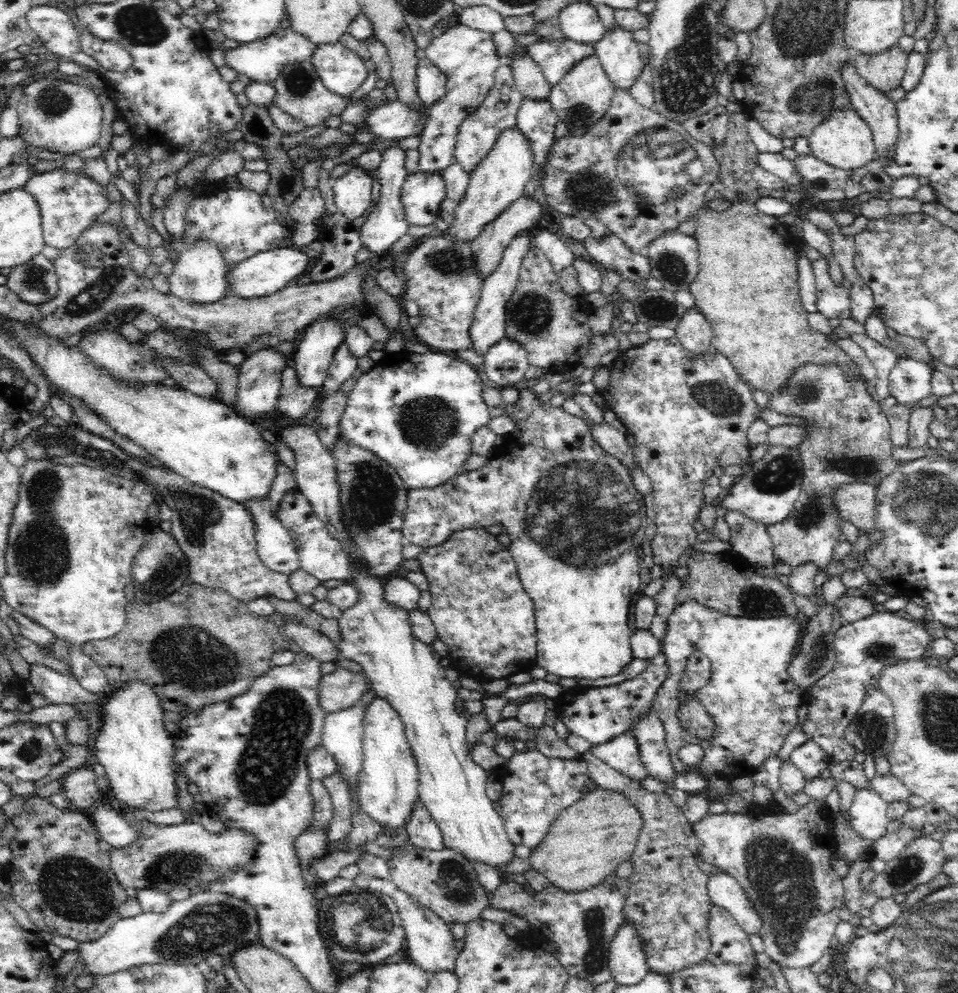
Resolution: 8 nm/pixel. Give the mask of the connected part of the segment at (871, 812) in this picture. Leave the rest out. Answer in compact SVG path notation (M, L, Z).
M870 787L856 790L849 814L853 829L866 840L878 840L886 834L890 819L888 803Z

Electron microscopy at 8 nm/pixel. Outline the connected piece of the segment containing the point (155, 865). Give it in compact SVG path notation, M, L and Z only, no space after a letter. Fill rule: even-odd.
M144 820L137 824L138 840L126 848L112 848L110 867L124 889L134 887L168 892L174 886L192 889L202 882L214 882L230 872L230 868L242 868L256 854L258 839L248 831L227 828L221 833L210 833L195 820L162 826Z

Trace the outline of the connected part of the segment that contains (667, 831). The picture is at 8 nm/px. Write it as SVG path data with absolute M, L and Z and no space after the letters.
M590 751L583 753L580 758L588 764L588 775L596 782L596 788L621 792L642 815L643 825L634 852L629 858L632 860L632 873L627 878L629 888L623 915L624 920L638 931L649 968L654 973L667 975L698 964L704 960L711 947L709 914L712 903L707 889L708 874L698 867L696 854L686 847L686 839L693 834L692 825L664 791L650 792L644 789L640 781L614 770L606 762L594 757Z

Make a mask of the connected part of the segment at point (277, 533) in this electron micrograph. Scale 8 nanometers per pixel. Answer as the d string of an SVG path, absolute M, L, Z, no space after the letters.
M268 495L260 500L252 498L244 502L254 517L256 527L256 550L262 563L270 570L289 576L299 569L299 555L290 533L281 520L273 515Z

